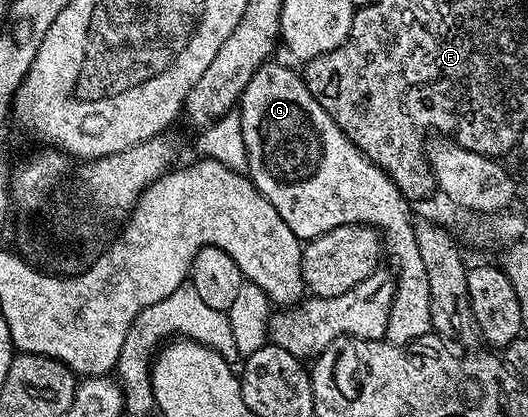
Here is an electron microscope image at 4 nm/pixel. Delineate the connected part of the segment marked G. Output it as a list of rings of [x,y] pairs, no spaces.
[[[268,60],[261,68],[257,68],[257,72],[253,72],[253,80],[249,80],[249,84],[245,88],[243,97],[237,107],[237,113],[241,120],[241,136],[245,140],[245,152],[248,154],[248,166],[246,173],[249,175],[251,183],[259,189],[261,196],[265,196],[265,200],[269,200],[269,204],[273,204],[273,208],[277,208],[277,216],[281,216],[281,220],[285,220],[285,224],[289,224],[289,228],[301,240],[310,240],[321,236],[325,232],[329,232],[338,226],[345,224],[357,224],[358,226],[374,226],[381,235],[382,245],[391,253],[390,265],[397,271],[397,285],[395,287],[395,299],[391,305],[391,315],[389,316],[389,324],[387,325],[387,338],[395,344],[407,344],[403,342],[411,342],[414,338],[419,338],[423,333],[431,330],[431,317],[429,316],[429,276],[425,272],[425,260],[421,260],[421,248],[417,244],[417,236],[415,235],[416,223],[411,222],[411,210],[409,200],[397,188],[397,184],[393,184],[393,180],[382,170],[377,164],[373,164],[357,147],[351,143],[349,136],[345,136],[345,132],[341,132],[341,128],[337,128],[337,124],[333,120],[333,116],[329,116],[329,112],[325,112],[325,108],[321,108],[321,104],[317,104],[317,100],[313,96],[313,92],[309,92],[309,88],[304,84],[302,77],[298,73],[295,74],[287,66],[282,66],[276,60]]]

